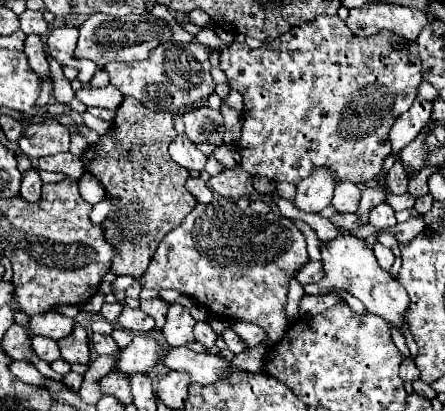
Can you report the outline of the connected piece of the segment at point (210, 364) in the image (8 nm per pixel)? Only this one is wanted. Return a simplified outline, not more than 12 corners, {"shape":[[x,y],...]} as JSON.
{"shape":[[170,347],[160,361],[200,385],[228,375],[218,355]]}

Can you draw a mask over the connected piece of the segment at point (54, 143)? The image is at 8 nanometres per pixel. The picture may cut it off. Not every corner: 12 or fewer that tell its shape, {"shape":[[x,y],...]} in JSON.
{"shape":[[34,123],[18,147],[28,159],[66,153],[70,131]]}

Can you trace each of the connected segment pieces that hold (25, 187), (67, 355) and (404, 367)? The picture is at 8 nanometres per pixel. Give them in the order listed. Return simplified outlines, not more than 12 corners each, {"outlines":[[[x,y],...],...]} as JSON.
{"outlines":[[[38,171],[22,179],[20,195],[28,203],[40,199],[42,181]],[[80,323],[58,341],[62,359],[88,363],[88,335]],[[404,359],[400,377],[404,381],[420,379],[414,361]]]}

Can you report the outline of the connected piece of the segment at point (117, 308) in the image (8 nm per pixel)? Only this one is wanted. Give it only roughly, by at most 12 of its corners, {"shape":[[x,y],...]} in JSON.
{"shape":[[104,303],[100,309],[106,321],[114,323],[122,311],[120,303]]}

